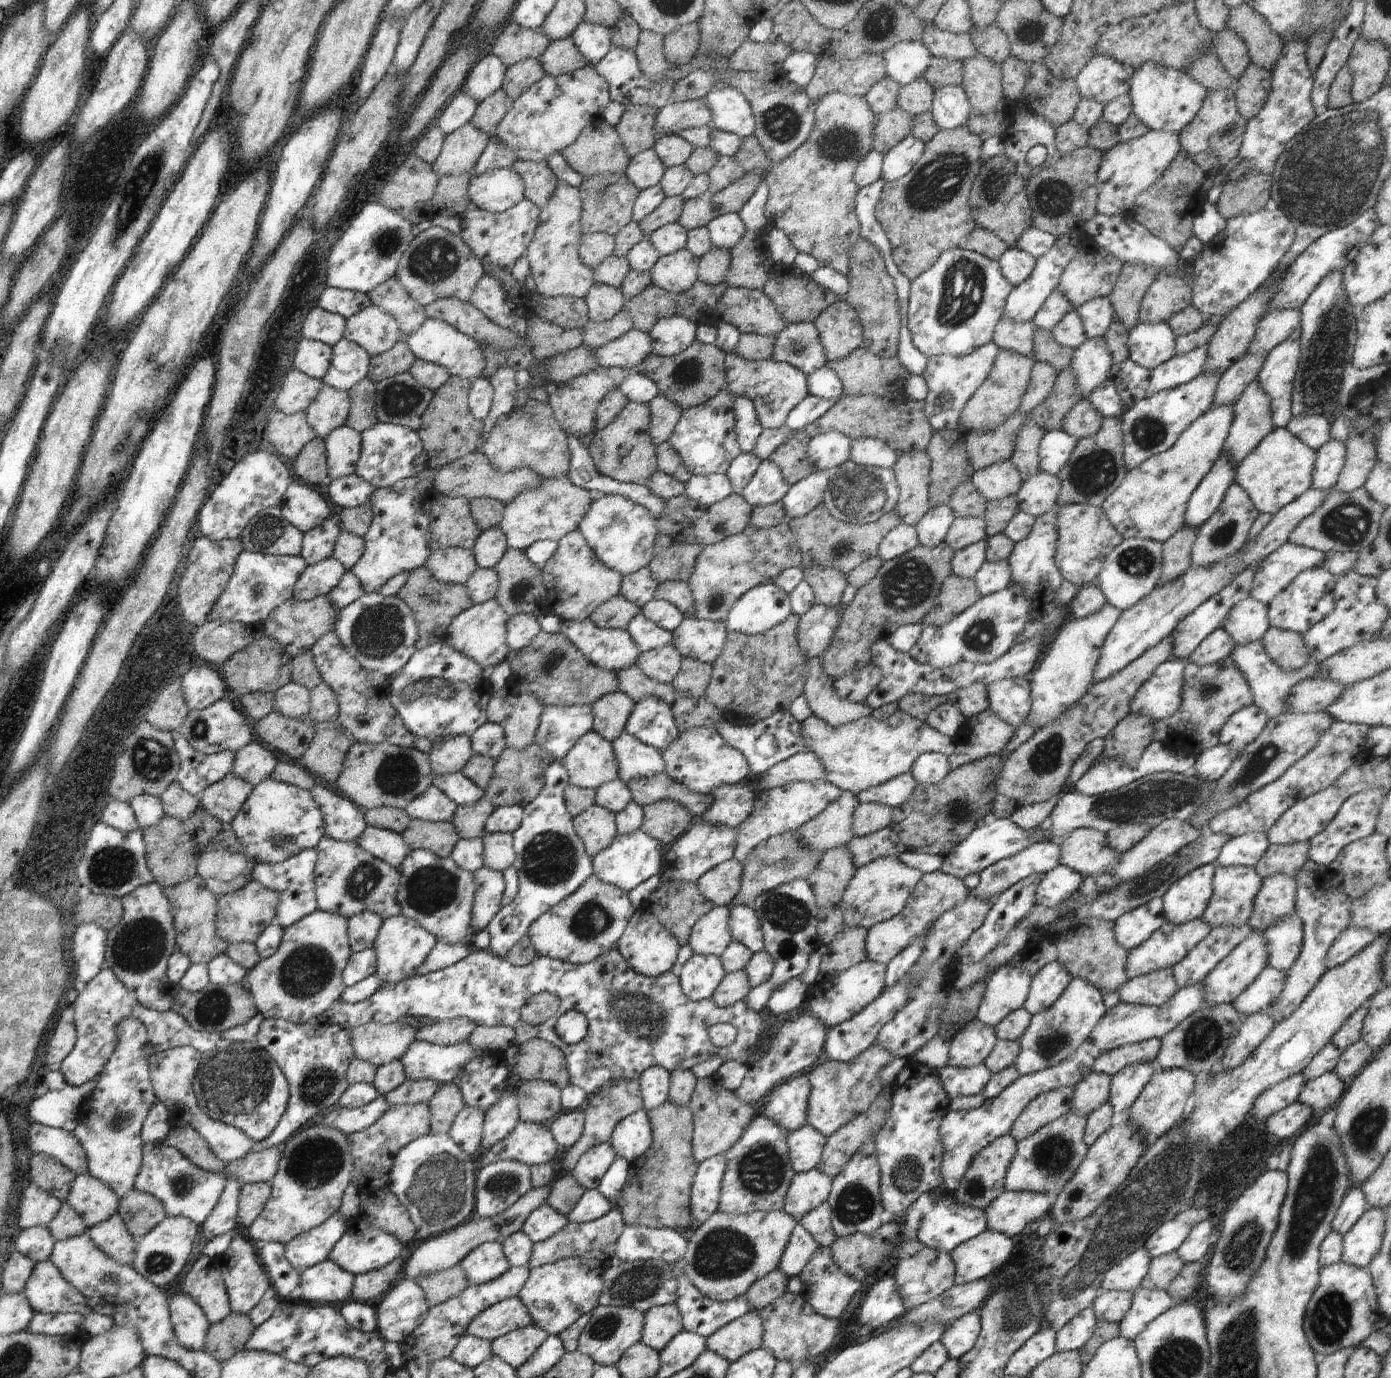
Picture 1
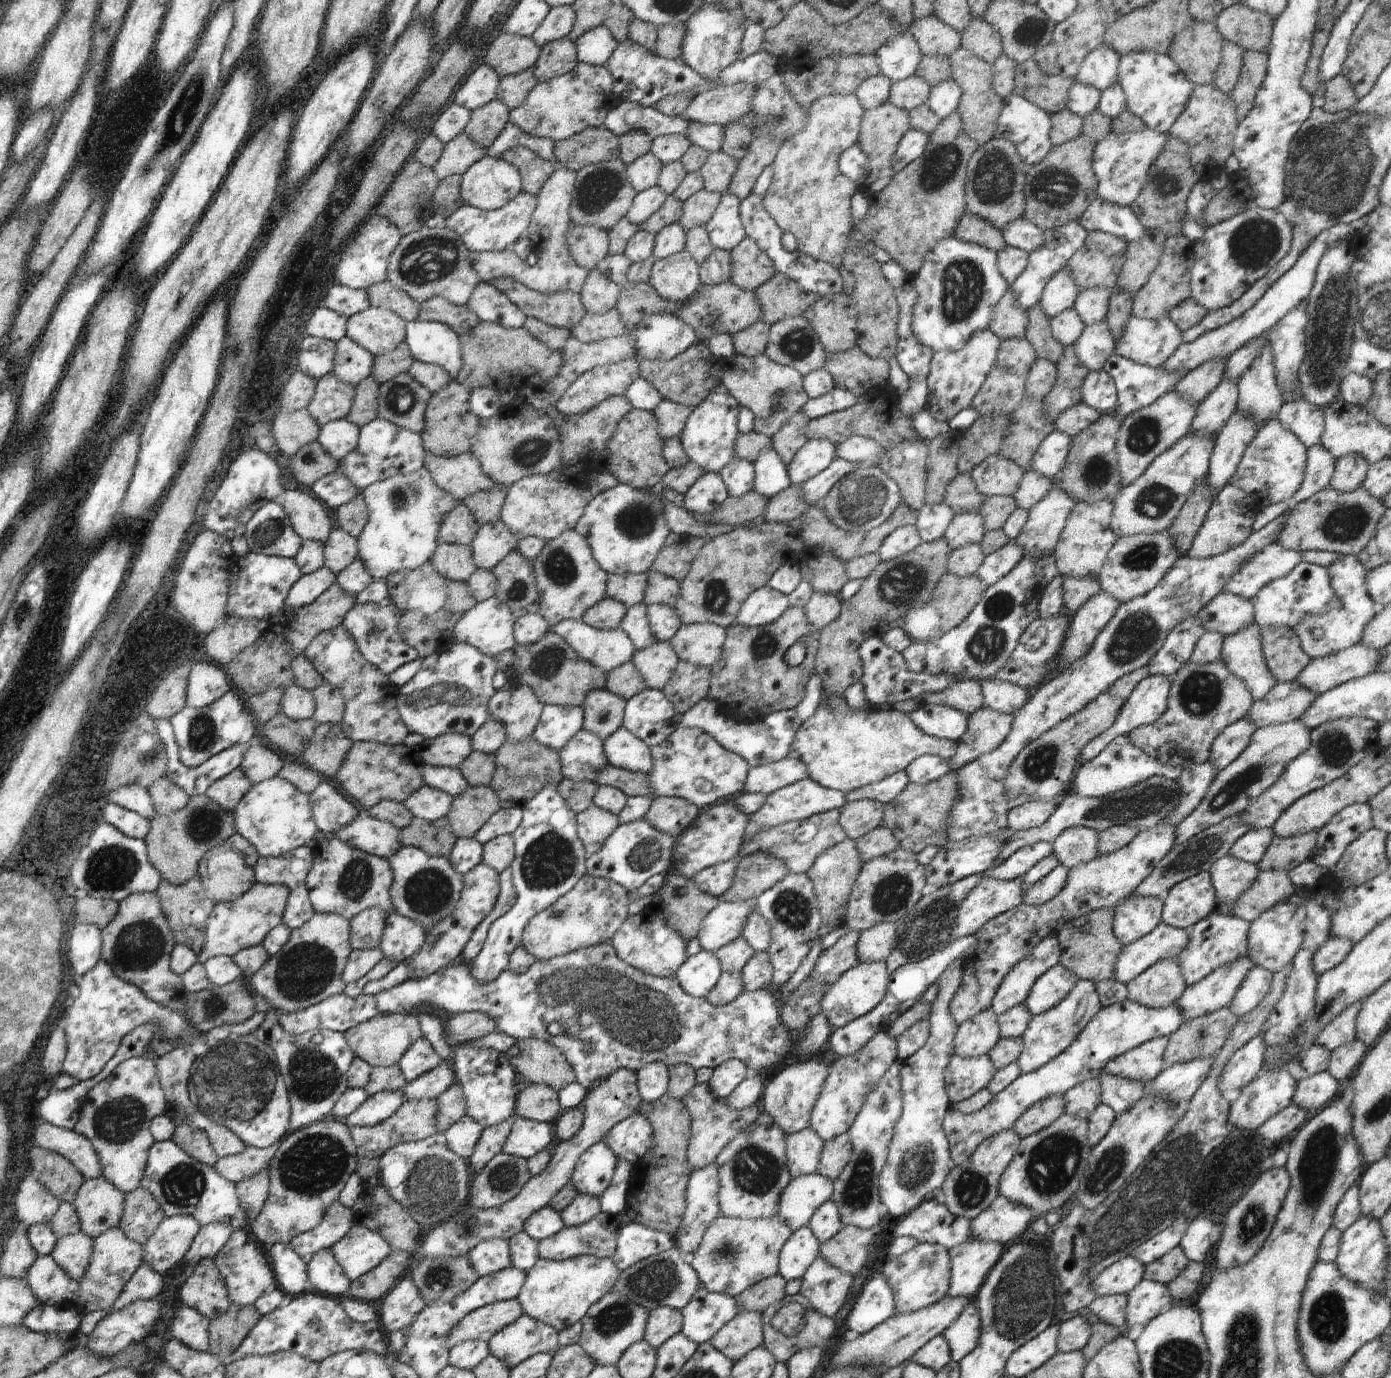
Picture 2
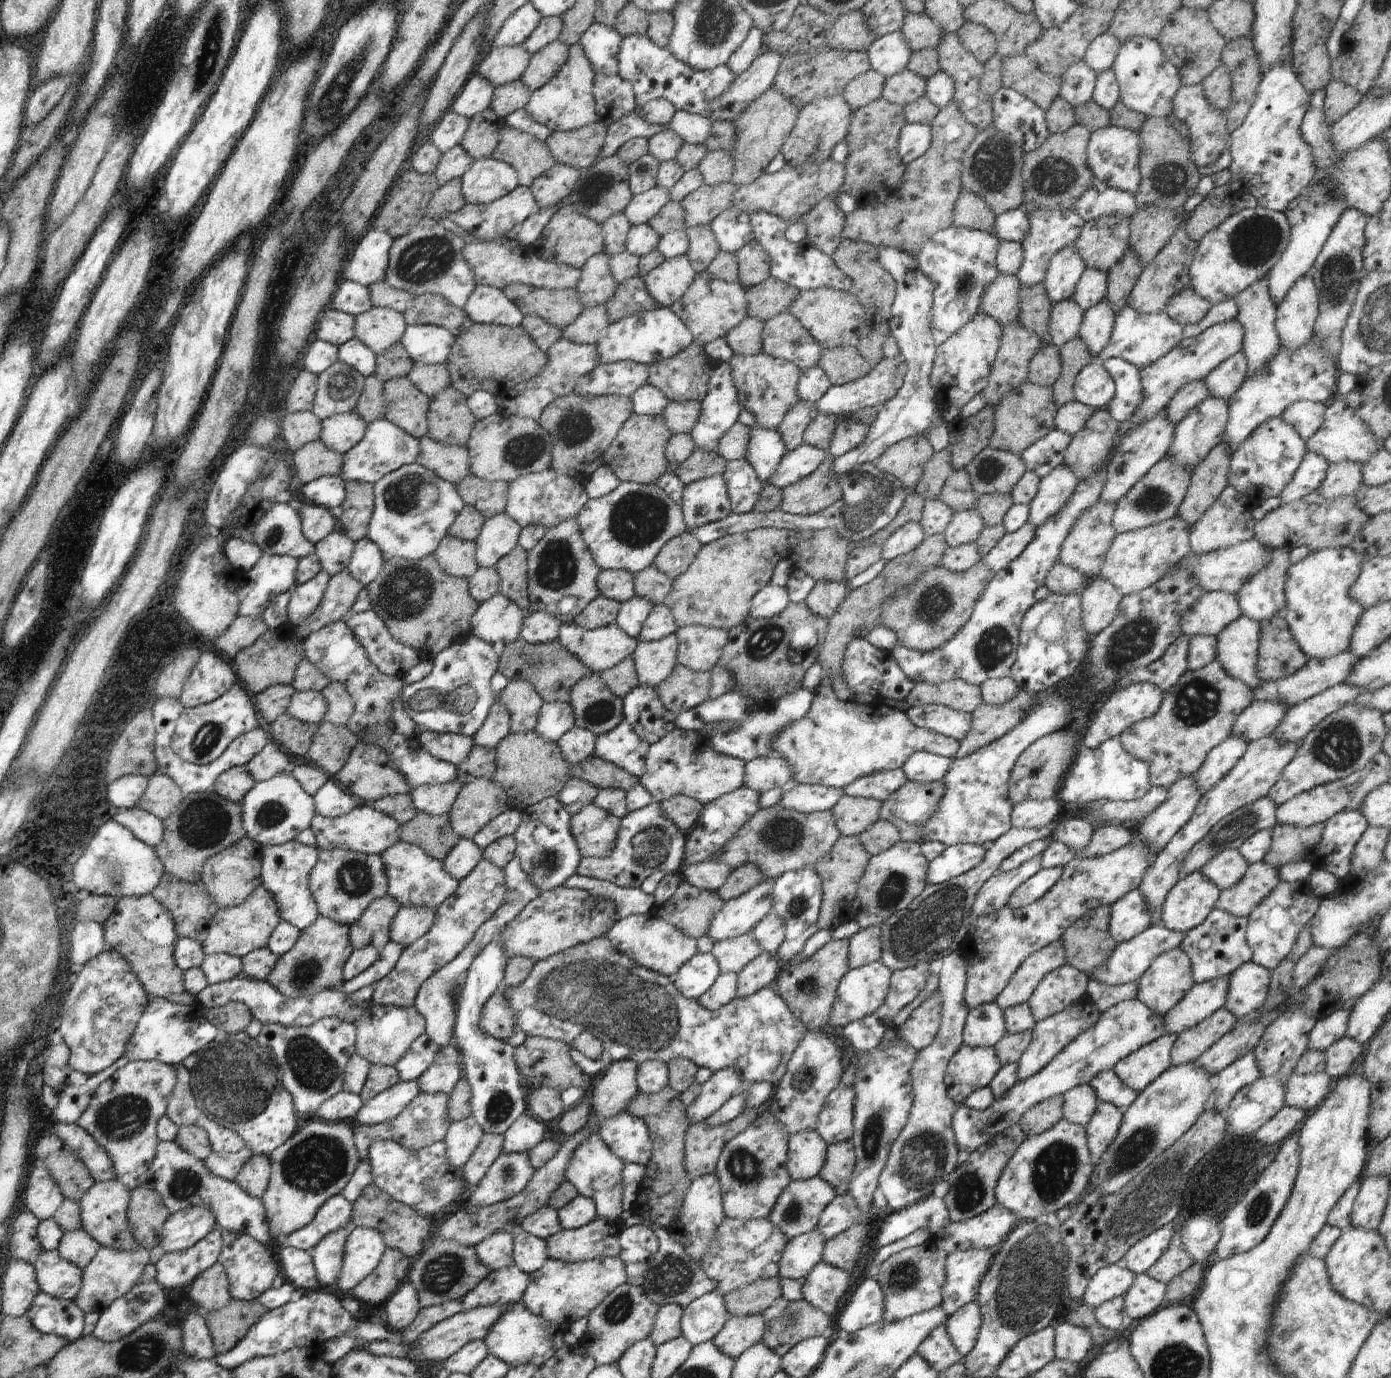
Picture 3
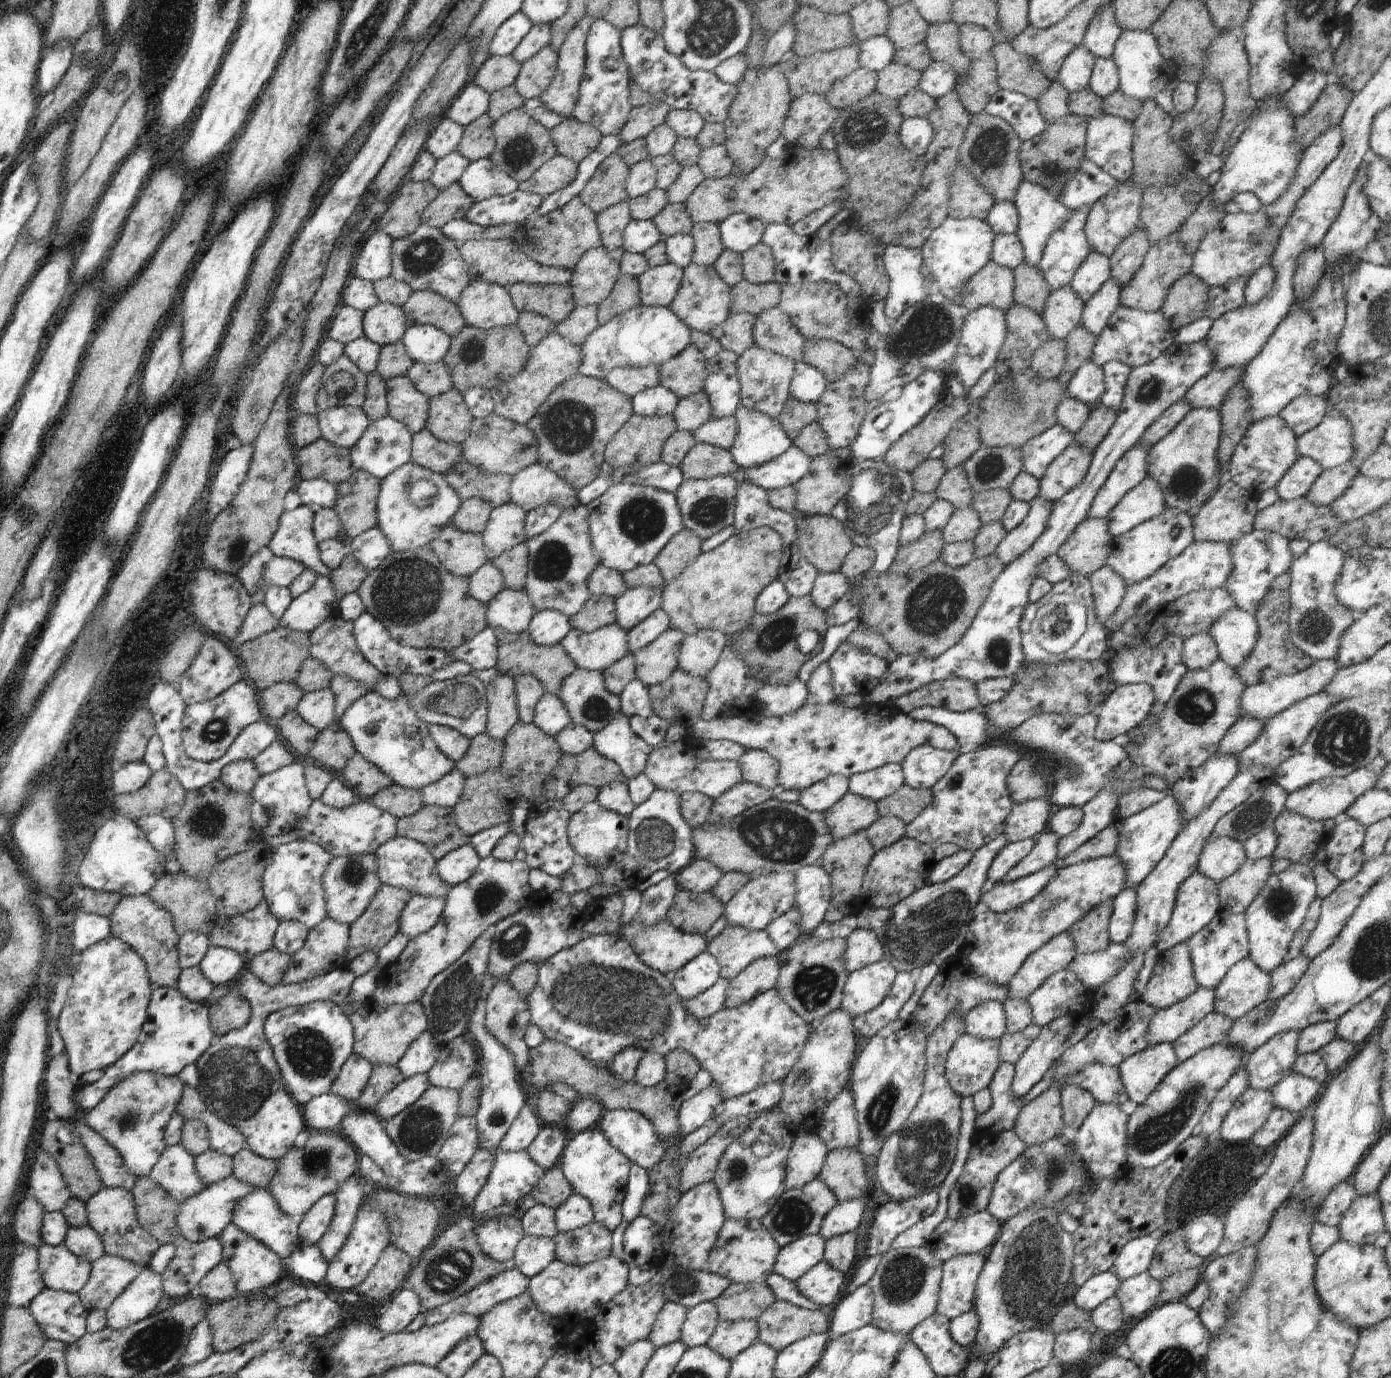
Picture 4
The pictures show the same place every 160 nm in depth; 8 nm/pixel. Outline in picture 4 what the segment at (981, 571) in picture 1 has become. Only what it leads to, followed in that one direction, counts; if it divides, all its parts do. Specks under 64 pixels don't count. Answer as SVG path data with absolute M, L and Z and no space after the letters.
M1037 497L1030 502L1026 518L1014 530L1006 533L995 550L995 555L1002 564L1010 564L1026 552L1044 532L1048 519L1053 511L1054 503L1044 497Z

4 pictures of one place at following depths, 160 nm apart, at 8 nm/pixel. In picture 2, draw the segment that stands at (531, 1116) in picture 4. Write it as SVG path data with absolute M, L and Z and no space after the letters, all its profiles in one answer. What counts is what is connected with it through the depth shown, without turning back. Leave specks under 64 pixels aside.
M516 1114L503 1152L528 1160L548 1148L554 1140L551 1123L541 1123Z

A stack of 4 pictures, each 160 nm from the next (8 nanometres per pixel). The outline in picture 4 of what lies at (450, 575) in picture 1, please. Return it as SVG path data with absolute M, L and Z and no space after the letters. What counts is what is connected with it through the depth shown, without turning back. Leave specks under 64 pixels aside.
M453 525L444 526L429 546L439 562L454 575L470 578L488 561L482 535L462 532Z

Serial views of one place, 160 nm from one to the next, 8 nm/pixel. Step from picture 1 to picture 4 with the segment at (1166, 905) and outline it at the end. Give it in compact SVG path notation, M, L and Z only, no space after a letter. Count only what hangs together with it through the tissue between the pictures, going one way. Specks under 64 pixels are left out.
M1194 871L1180 885L1176 896L1176 904L1173 909L1168 926L1159 934L1155 947L1161 953L1169 951L1177 944L1184 943L1191 936L1200 932L1221 910L1219 901L1218 883L1198 871Z

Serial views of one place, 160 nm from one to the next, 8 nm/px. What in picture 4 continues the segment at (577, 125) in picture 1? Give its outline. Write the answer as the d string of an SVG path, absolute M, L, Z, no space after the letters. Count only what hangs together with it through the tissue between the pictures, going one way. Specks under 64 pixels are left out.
M586 14L567 34L564 44L557 52L557 71L550 86L540 97L542 102L554 112L568 118L578 100L586 55L585 40L595 18Z

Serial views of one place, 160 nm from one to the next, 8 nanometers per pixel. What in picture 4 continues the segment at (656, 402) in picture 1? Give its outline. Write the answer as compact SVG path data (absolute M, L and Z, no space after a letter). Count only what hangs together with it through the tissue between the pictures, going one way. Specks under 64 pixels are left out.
M700 391L685 399L679 399L678 406L672 416L678 429L690 432L708 422L713 418L713 408L706 391Z

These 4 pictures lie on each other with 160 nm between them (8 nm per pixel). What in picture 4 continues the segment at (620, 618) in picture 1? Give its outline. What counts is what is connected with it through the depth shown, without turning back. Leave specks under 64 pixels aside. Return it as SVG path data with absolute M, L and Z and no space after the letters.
M591 595L580 612L569 618L571 628L582 633L591 633L599 628L616 623L615 599L606 595Z

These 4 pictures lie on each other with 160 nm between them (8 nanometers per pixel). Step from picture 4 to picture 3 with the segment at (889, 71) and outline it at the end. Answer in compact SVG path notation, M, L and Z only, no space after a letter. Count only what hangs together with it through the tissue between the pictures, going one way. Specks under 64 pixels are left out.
M906 68L906 70L886 78L882 97L891 103L904 106L906 103L913 103L918 97L926 94L926 83L924 77Z

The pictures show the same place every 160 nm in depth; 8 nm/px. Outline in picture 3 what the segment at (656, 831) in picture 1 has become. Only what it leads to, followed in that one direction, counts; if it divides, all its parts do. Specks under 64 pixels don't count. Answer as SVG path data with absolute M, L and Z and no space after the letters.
M677 795L658 803L667 819L684 833L691 831L703 810L698 800L685 795Z

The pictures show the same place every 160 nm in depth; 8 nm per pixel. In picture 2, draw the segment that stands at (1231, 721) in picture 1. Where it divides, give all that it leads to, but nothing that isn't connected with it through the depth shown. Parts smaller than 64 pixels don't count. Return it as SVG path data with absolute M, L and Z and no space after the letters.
M1248 718L1240 719L1222 729L1214 740L1209 754L1209 761L1220 772L1234 762L1250 744L1251 736L1256 732L1254 723Z

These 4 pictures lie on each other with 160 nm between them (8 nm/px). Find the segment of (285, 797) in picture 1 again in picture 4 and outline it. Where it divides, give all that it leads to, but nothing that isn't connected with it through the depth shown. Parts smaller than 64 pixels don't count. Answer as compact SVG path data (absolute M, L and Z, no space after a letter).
M298 762L280 768L271 774L259 776L250 793L250 800L252 800L250 804L252 824L254 828L258 828L264 839L298 831L314 802L306 788L303 766Z

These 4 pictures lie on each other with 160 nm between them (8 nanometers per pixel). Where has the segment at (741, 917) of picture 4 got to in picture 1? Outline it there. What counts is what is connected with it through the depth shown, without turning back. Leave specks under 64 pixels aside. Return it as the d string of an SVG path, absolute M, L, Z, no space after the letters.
M715 905L694 924L689 936L693 954L720 956L733 940L729 929L730 905Z

